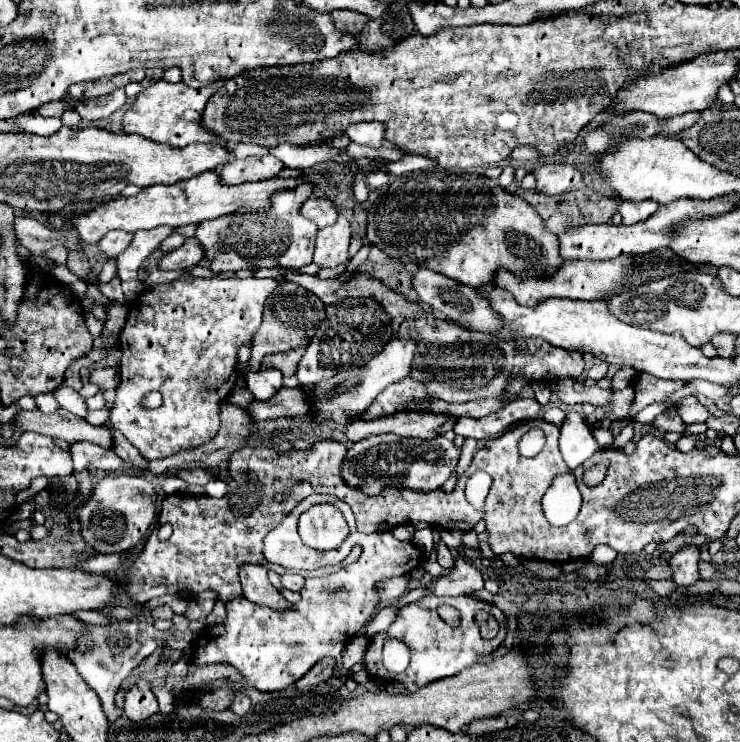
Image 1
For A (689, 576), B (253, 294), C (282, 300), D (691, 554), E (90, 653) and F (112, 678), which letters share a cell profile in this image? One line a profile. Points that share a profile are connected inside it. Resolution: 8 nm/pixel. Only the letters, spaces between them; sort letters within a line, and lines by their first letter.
A D
B
C
E F

